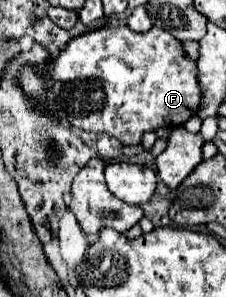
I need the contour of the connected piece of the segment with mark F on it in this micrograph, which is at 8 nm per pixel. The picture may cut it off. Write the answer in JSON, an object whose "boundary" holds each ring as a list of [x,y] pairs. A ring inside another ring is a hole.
{"boundary":[[[103,26],[99,30],[85,32],[69,40],[61,52],[51,56],[43,74],[37,74],[29,64],[25,64],[25,72],[17,78],[17,84],[25,96],[37,104],[37,112],[45,110],[45,114],[55,120],[61,116],[61,122],[79,130],[109,134],[123,146],[137,146],[145,132],[159,126],[177,128],[185,124],[191,116],[195,116],[201,100],[195,62],[183,54],[177,38],[155,26],[145,34],[133,32],[129,26]]]}

